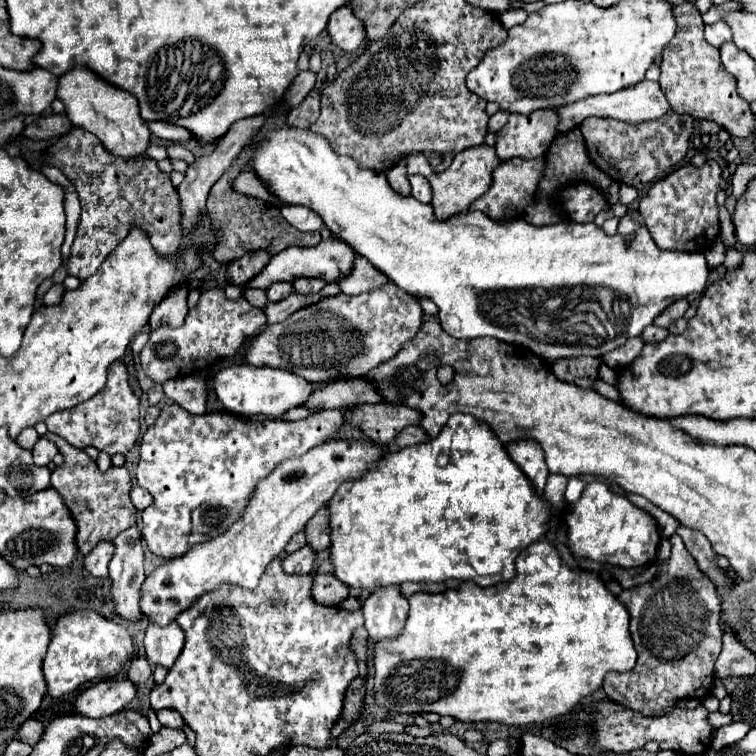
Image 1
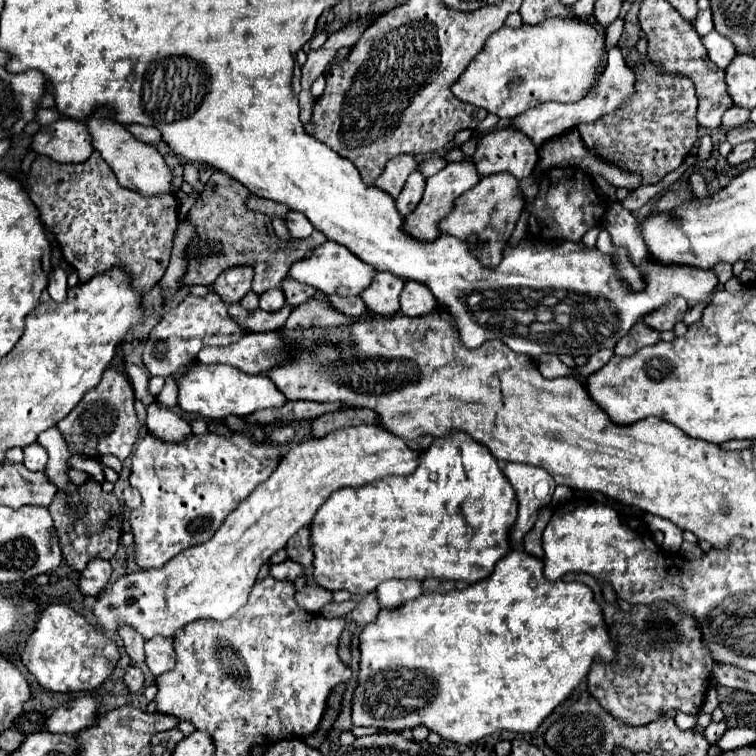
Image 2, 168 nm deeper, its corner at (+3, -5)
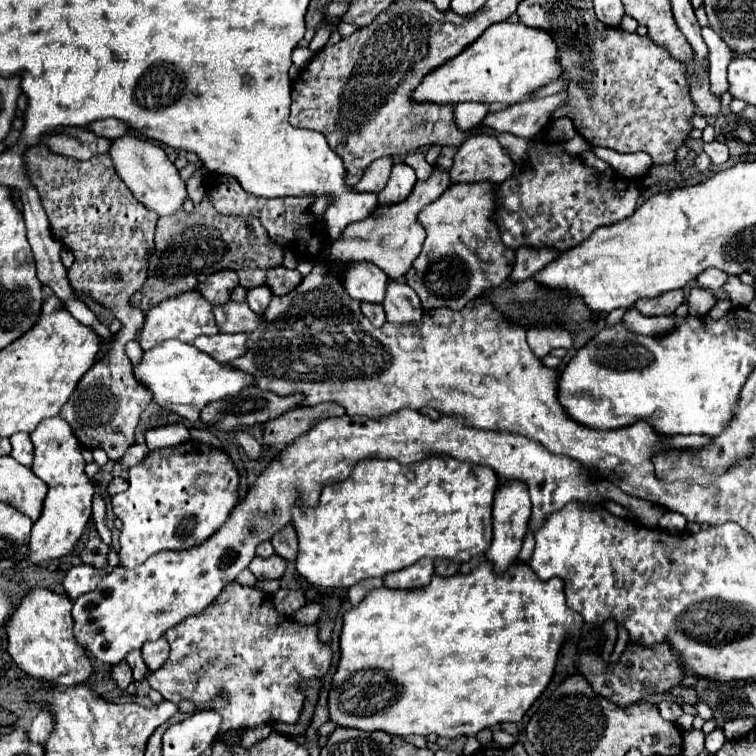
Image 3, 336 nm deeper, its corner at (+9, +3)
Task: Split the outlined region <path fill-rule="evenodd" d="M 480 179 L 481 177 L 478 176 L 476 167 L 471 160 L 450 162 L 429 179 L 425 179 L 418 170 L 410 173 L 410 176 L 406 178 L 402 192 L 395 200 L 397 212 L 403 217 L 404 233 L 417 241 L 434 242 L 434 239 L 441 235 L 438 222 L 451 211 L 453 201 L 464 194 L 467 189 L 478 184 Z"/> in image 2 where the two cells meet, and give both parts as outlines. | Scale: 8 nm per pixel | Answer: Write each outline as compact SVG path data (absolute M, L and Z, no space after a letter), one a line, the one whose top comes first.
M460 160L459 162L450 162L441 171L438 171L432 177L426 180L425 191L422 200L416 206L416 209L409 215L403 218L402 226L404 233L422 242L434 242L440 236L438 222L443 220L448 212L452 209L452 204L455 199L464 194L467 189L471 189L478 184L481 177L478 176L476 167L471 160Z
M418 170L410 173L410 176L406 178L402 192L395 200L397 212L401 217L406 217L416 209L422 200L425 186L425 177Z

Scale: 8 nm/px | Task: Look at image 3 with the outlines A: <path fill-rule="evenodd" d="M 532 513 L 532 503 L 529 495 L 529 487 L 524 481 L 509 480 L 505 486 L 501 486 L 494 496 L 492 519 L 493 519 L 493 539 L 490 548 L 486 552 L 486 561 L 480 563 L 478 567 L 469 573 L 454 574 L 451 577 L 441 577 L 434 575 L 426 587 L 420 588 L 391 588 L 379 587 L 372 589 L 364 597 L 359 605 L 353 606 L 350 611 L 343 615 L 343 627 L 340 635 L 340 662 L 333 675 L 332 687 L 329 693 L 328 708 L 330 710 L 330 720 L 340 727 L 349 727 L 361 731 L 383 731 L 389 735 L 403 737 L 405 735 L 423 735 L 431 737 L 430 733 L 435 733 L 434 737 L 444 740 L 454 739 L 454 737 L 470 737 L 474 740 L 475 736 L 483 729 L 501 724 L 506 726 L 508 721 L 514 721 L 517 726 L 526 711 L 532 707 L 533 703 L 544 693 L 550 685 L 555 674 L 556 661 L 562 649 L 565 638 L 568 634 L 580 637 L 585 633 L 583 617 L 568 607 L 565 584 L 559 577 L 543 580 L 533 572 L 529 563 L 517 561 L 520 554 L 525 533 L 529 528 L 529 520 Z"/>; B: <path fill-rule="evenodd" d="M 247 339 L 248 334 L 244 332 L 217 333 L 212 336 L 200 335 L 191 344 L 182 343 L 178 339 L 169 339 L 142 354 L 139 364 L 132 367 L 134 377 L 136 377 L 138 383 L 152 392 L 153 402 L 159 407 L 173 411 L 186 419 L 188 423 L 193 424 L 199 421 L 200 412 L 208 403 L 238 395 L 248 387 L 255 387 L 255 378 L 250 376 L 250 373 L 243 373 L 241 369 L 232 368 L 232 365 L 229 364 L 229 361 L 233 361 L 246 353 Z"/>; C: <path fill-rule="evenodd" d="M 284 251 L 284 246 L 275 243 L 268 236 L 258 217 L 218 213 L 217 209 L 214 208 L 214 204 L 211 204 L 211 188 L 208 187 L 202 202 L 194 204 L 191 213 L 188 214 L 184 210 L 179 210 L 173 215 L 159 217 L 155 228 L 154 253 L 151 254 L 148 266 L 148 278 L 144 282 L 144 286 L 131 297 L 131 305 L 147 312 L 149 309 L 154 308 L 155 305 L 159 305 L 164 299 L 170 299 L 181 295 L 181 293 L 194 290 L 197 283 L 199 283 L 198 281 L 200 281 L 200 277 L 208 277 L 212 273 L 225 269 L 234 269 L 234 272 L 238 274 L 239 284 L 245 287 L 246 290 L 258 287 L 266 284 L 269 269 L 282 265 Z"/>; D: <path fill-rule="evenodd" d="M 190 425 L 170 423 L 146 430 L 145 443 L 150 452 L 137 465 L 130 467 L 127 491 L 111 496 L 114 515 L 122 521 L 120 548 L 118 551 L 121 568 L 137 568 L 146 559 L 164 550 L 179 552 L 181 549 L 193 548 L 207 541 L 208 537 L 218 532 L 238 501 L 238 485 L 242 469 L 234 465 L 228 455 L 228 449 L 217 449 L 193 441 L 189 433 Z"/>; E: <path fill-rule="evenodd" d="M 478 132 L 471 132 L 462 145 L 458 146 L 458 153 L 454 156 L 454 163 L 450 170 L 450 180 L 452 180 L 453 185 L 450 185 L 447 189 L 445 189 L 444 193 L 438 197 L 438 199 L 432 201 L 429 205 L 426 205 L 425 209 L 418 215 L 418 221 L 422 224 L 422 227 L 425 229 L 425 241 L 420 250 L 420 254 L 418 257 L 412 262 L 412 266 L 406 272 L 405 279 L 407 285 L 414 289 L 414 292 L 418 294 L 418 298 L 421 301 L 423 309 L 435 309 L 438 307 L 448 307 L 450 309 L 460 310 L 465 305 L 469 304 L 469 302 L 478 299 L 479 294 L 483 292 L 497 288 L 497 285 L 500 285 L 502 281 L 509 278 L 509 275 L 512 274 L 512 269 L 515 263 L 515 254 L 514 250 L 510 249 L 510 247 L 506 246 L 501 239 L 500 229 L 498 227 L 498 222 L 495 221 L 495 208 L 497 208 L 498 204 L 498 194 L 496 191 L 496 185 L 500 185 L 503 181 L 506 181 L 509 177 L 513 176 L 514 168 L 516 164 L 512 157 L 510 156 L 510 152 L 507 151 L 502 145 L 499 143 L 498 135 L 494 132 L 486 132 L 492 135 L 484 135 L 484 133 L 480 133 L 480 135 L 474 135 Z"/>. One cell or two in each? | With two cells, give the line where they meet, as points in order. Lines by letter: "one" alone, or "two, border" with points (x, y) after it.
A: two, border (487, 560), (496, 571), (501, 573), (516, 560)
B: two, border (191, 344), (199, 350), (207, 352), (219, 362), (228, 364)
C: one
D: two, border (189, 437), (180, 444), (150, 450)
E: two, border (453, 184), (455, 182), (488, 180), (495, 185)

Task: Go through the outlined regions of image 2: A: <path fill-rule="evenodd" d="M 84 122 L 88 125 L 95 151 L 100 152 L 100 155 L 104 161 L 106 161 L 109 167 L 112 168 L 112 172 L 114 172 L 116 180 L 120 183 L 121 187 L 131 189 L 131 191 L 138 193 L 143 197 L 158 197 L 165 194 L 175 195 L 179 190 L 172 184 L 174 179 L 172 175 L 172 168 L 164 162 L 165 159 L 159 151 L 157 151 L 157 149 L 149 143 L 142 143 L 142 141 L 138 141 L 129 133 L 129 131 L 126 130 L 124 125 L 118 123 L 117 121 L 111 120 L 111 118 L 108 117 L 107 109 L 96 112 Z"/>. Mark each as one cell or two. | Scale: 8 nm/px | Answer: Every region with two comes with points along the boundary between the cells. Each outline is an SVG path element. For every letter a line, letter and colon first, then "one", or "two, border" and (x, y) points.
A: one

